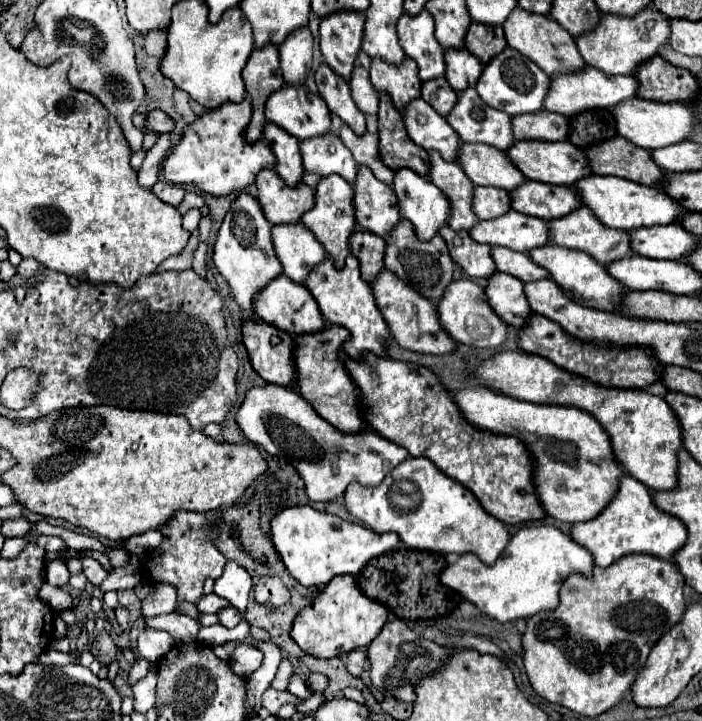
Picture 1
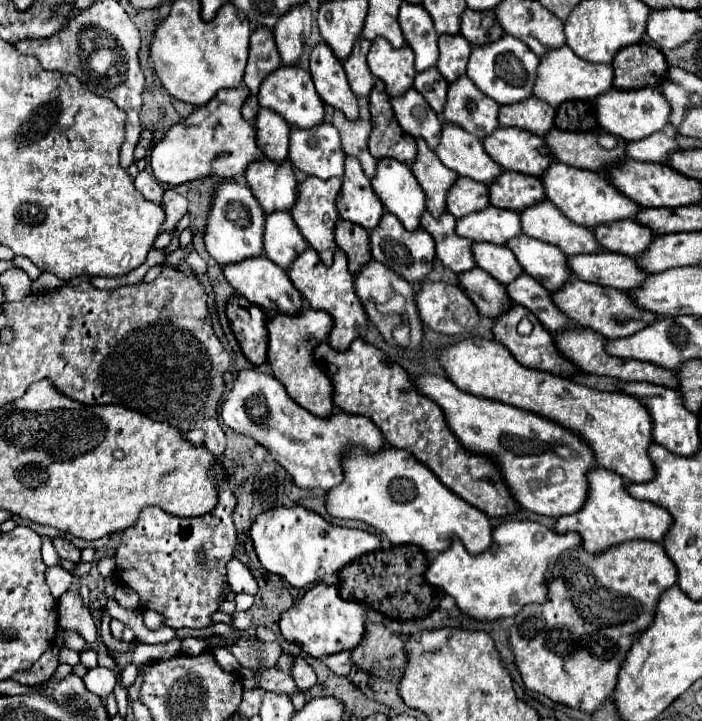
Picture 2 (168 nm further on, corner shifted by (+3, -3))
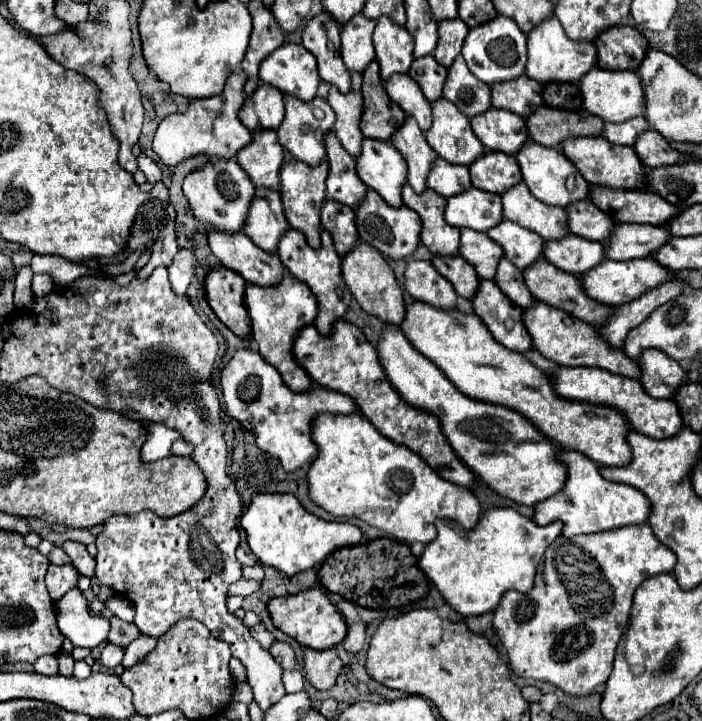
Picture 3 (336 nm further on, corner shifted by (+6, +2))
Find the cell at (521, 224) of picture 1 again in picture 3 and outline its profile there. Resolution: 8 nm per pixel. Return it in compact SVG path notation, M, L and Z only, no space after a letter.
M472 186L470 190L460 192L460 196L452 196L450 200L446 200L444 220L456 228L488 232L502 220L500 194L490 194Z

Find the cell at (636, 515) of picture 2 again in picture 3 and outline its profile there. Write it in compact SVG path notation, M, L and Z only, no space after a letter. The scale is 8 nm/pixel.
M560 452L558 460L566 464L566 482L560 492L554 496L538 502L534 506L534 522L536 524L550 524L554 520L564 522L562 534L566 538L578 536L578 534L594 534L594 532L604 532L628 524L642 524L648 520L650 514L650 502L642 492L638 492L632 486L618 484L604 480L600 474L600 468L596 462L590 458L582 456L580 452Z

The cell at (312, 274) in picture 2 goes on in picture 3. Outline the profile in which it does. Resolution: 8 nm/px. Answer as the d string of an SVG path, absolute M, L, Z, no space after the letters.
M288 228L284 232L284 236L280 238L280 244L278 244L278 258L282 260L282 264L288 268L288 272L292 276L296 276L298 280L306 282L308 288L312 290L312 294L316 296L318 300L318 314L316 314L316 320L314 320L314 326L318 328L318 332L322 334L328 334L332 330L332 324L344 316L350 300L352 300L352 294L350 290L344 286L344 280L342 280L342 274L340 274L340 256L334 252L334 246L332 246L332 238L326 230L320 232L320 248L314 250L306 244L302 232L294 230L294 228Z

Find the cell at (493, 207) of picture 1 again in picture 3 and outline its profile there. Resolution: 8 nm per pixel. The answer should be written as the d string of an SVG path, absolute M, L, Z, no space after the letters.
M436 158L428 178L426 178L426 186L436 190L440 196L450 198L460 194L462 190L468 190L470 184L470 172L468 166L458 166L458 164L450 164L444 158Z

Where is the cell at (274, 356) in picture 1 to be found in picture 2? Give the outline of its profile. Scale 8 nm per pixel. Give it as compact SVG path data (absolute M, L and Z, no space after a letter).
M231 297L227 301L227 317L235 339L241 345L243 355L255 365L267 363L267 347L269 347L269 331L267 331L267 313L263 309L253 309L249 301L243 297Z

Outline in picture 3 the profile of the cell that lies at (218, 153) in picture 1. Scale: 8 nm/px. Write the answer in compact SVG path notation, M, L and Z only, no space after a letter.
M238 70L232 72L224 84L224 92L210 98L192 100L184 114L170 114L166 116L154 134L154 152L166 166L174 166L190 156L206 154L210 158L234 158L238 150L252 142L250 130L240 122L238 110L244 104L244 82L246 72Z

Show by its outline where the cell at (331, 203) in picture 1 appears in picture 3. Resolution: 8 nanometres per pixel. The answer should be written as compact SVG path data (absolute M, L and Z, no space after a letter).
M292 160L284 162L280 168L280 194L286 220L292 228L300 230L306 236L306 242L314 248L318 248L320 244L320 210L326 200L326 176L328 176L326 160L322 160L318 166L308 166L300 160Z

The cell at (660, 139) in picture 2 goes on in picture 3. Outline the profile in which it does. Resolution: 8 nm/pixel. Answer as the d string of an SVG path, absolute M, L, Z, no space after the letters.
M634 116L628 118L624 122L604 122L604 136L608 142L612 144L620 144L620 146L632 146L636 136L640 132L644 132L646 128L650 128L650 124L646 124L644 116Z

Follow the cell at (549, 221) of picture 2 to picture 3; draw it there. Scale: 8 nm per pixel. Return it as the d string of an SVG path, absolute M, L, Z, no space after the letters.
M524 182L502 192L502 214L504 218L540 234L544 240L568 234L564 208L536 200Z

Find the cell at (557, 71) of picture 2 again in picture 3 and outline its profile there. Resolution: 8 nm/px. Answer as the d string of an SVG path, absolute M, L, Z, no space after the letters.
M550 16L528 32L526 74L536 82L578 82L596 64L596 48L588 40L570 40L556 16Z

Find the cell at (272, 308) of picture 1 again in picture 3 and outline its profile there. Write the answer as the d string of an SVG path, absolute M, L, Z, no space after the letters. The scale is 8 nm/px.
M210 230L208 232L208 244L210 244L212 252L216 254L216 258L220 260L220 264L238 272L246 282L252 282L258 286L272 286L278 280L282 280L282 276L284 276L284 266L278 260L278 256L258 248L244 232L230 234L230 232L222 232L222 230Z

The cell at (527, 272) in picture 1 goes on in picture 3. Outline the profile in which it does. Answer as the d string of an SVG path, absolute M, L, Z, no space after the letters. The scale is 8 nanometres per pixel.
M462 228L460 230L460 248L458 254L470 262L480 278L494 278L498 260L504 256L502 248L488 238L488 234L472 230L472 228Z

